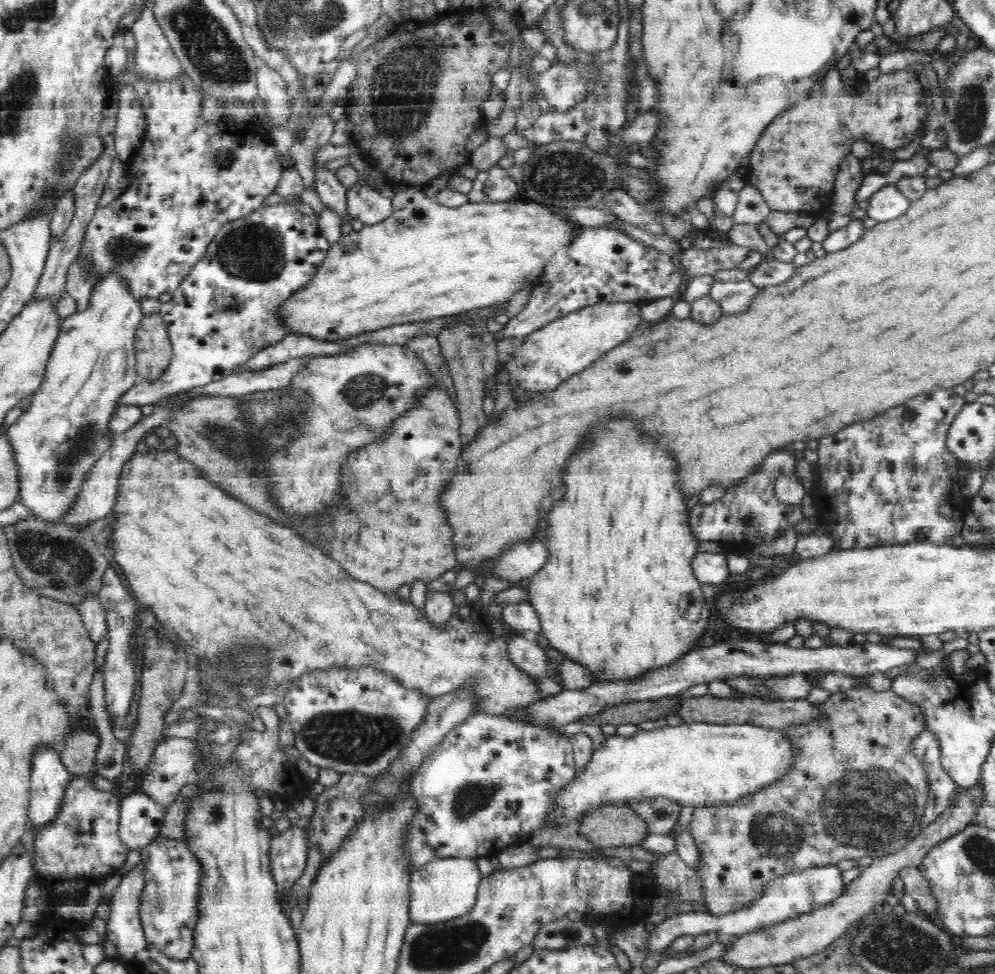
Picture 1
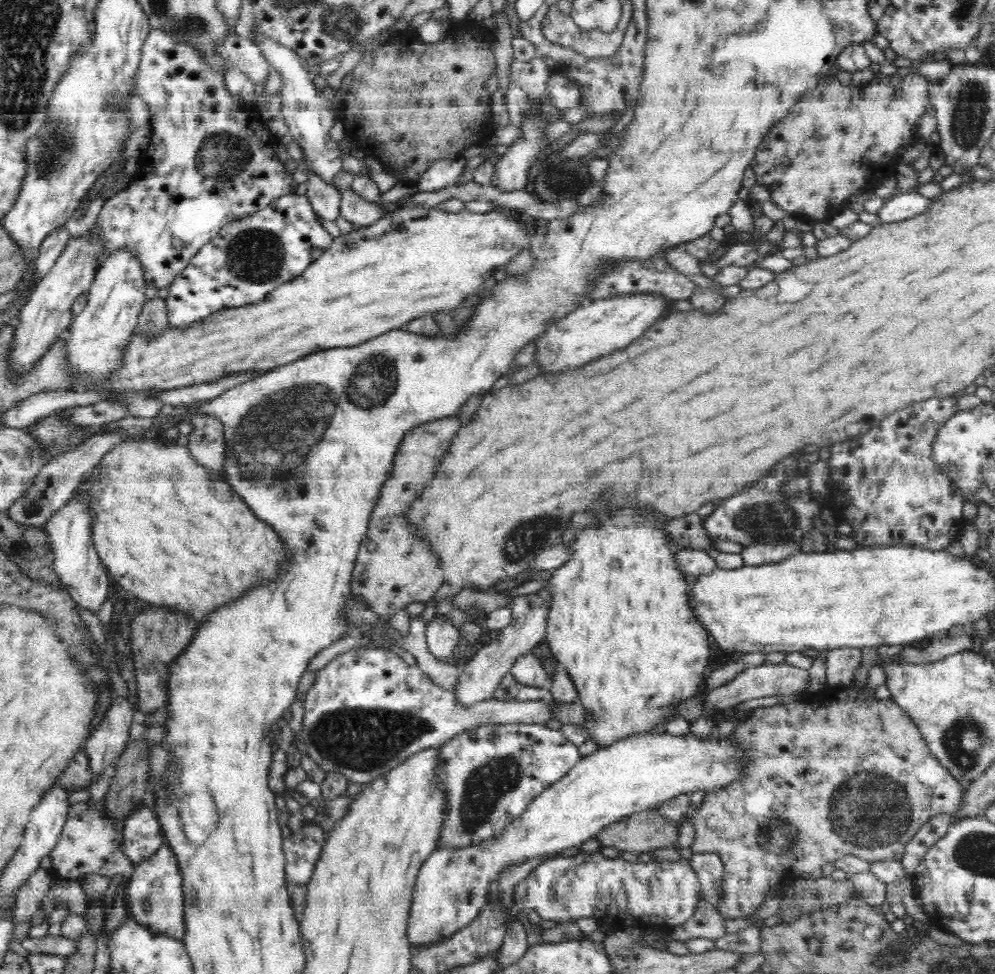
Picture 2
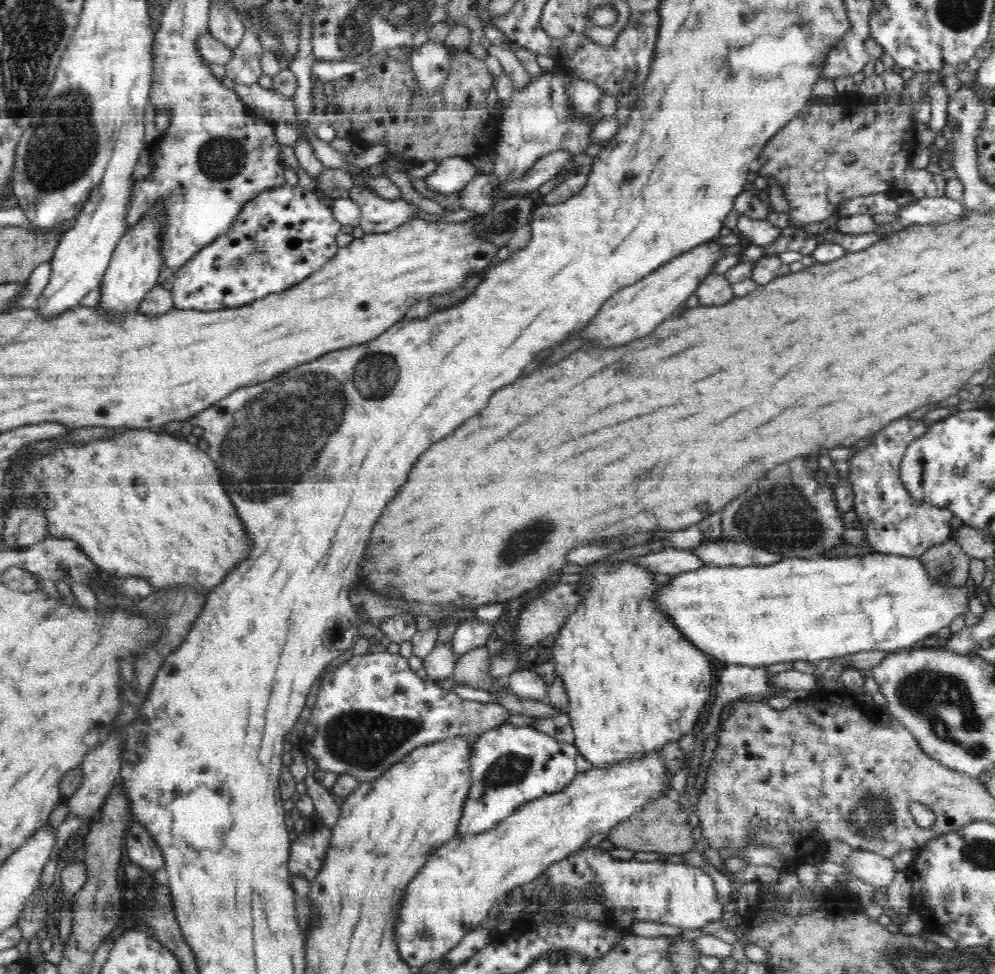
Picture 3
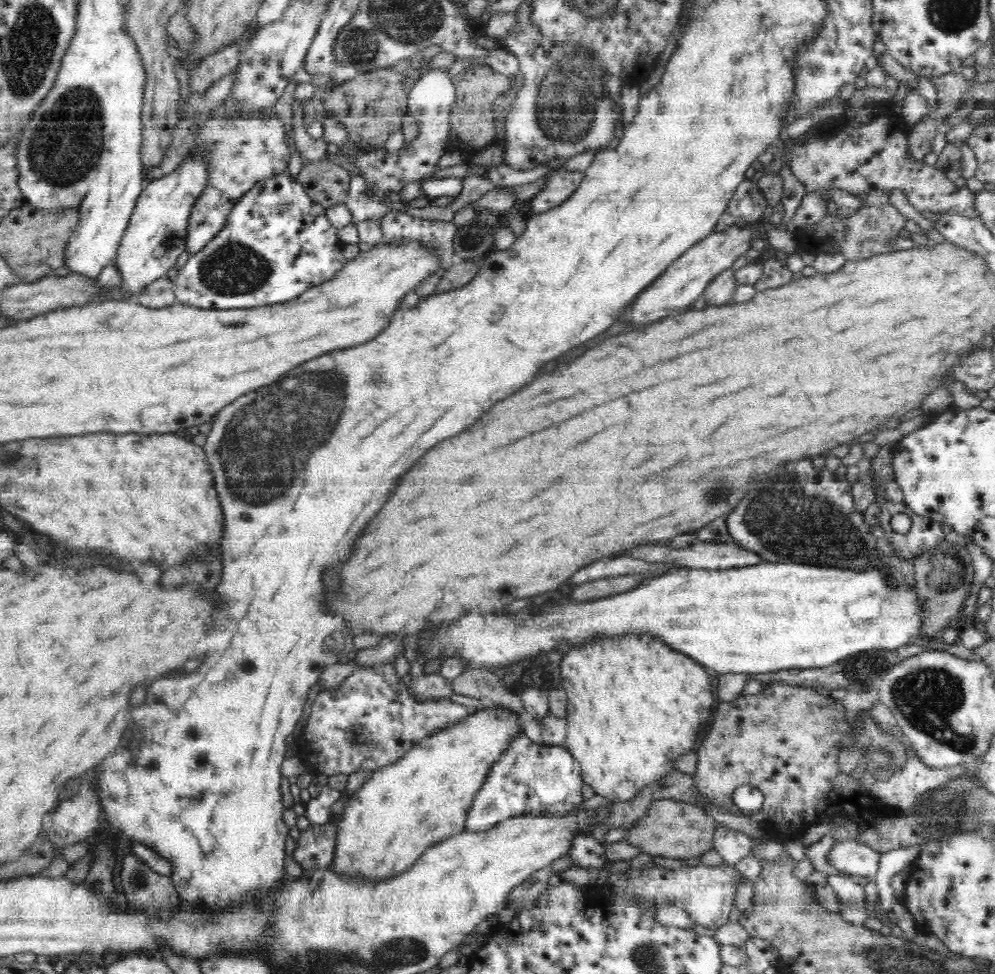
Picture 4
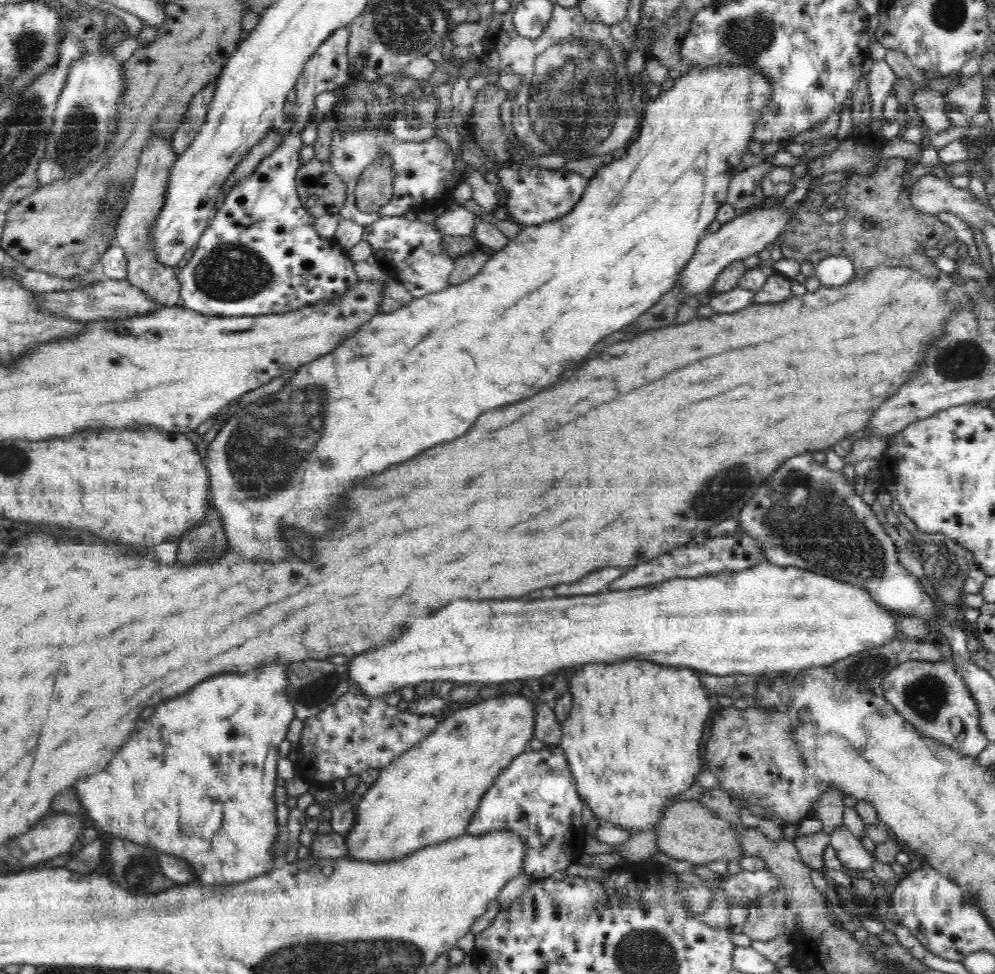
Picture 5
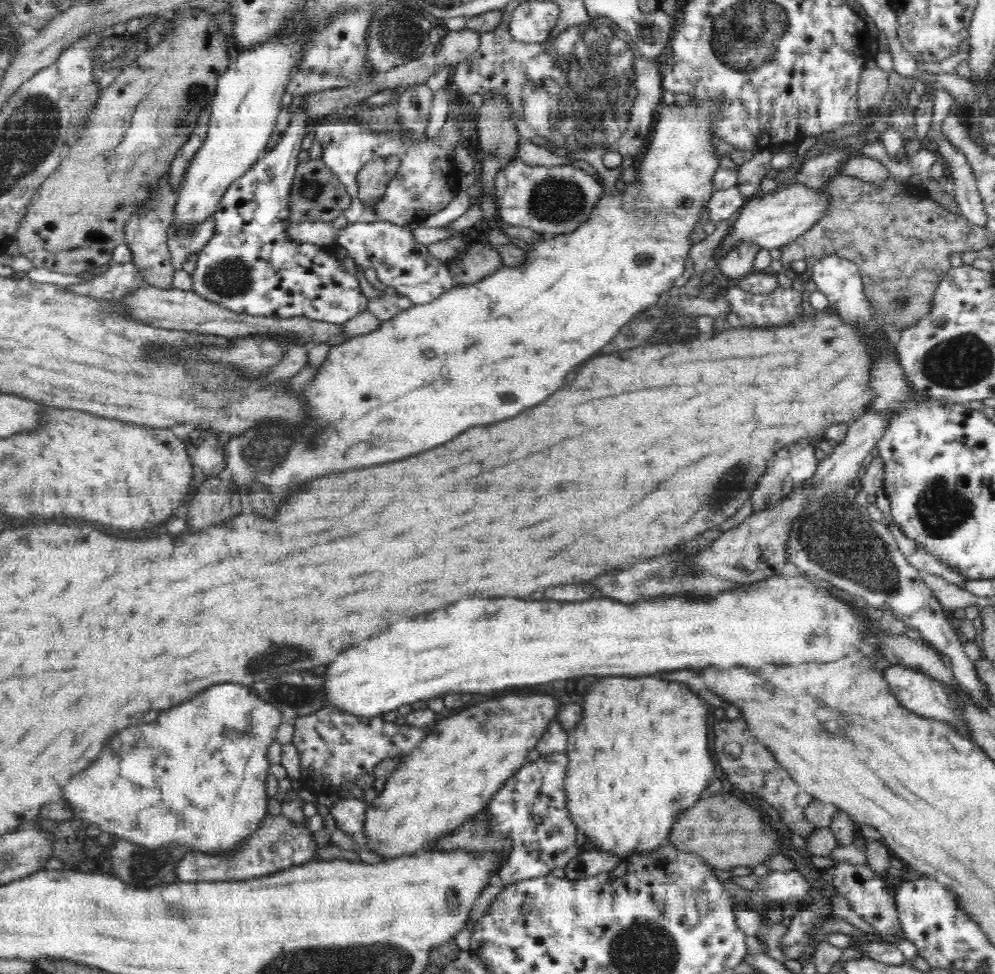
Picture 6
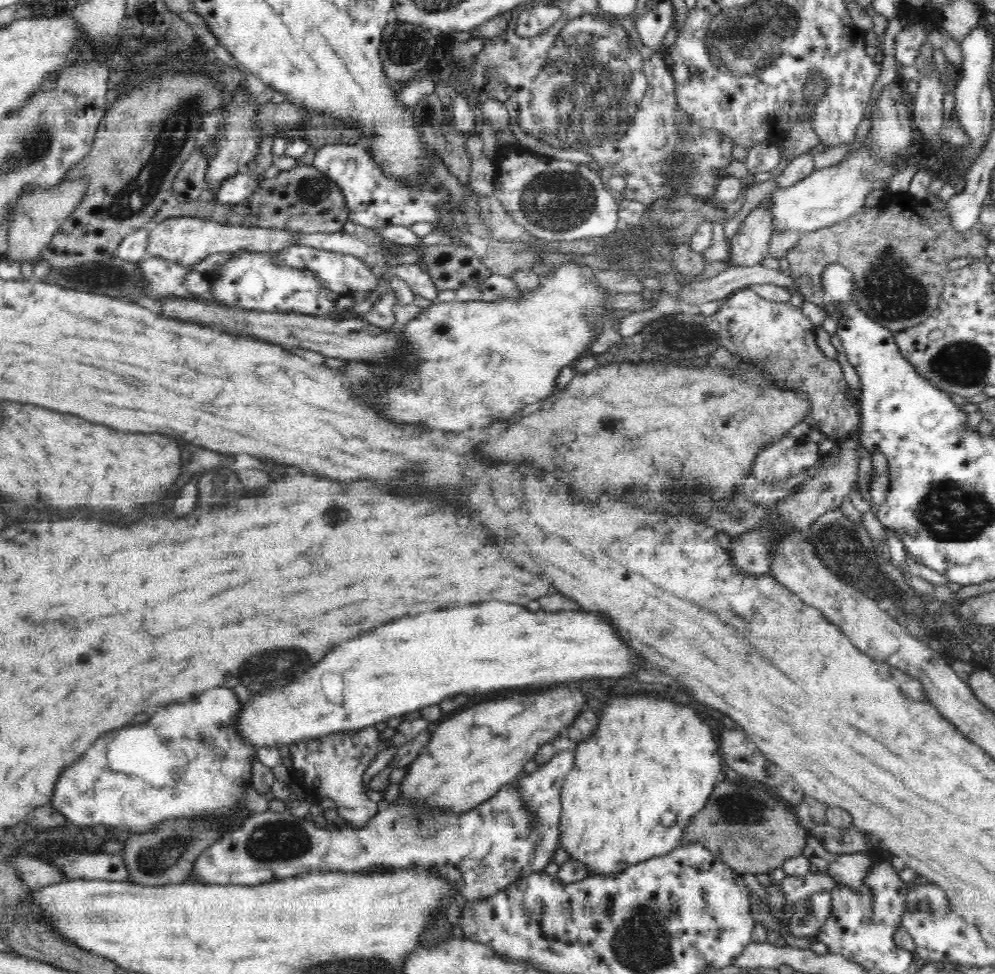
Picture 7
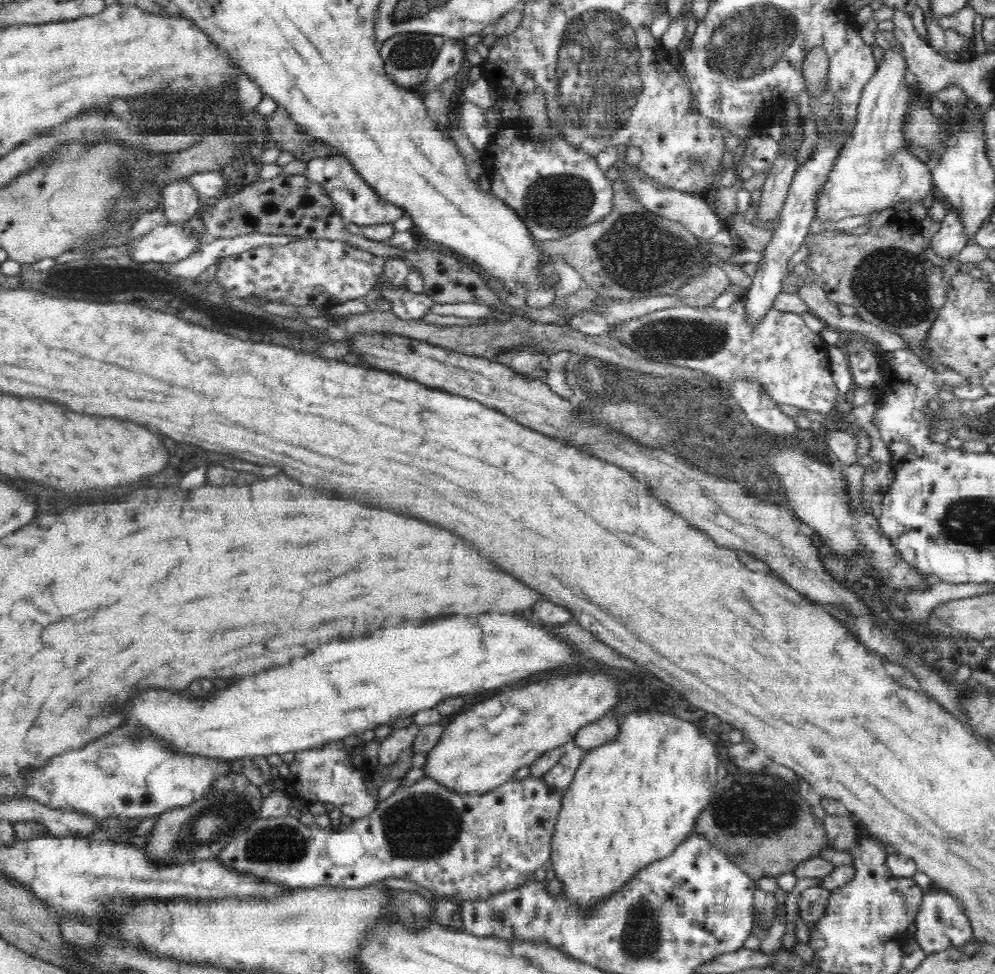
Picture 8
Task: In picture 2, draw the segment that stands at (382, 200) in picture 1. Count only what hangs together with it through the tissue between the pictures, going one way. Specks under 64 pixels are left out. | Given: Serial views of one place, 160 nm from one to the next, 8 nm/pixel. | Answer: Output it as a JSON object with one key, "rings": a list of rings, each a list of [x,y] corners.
{"rings":[[[351,188],[341,191],[340,215],[344,220],[365,227],[380,220],[383,217],[382,214],[384,211],[380,203],[374,203],[374,201],[370,203],[362,199]]]}

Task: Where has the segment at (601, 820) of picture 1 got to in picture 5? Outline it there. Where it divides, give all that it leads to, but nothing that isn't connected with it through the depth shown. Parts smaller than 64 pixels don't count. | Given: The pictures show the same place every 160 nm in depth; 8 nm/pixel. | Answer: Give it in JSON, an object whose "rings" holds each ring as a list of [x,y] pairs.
{"rings":[[[699,800],[676,801],[667,806],[654,832],[655,851],[664,852],[678,860],[688,860],[695,865],[706,865],[717,860],[726,861],[728,864],[731,860],[739,861],[744,856],[742,842],[736,842],[736,832],[730,828],[730,824],[720,820],[718,814]]]}

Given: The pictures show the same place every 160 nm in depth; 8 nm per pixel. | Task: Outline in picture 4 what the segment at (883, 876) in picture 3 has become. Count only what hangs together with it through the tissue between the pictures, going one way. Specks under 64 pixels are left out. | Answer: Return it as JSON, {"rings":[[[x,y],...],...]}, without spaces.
{"rings":[[[855,838],[835,842],[827,861],[841,874],[874,877],[878,872],[880,853]]]}

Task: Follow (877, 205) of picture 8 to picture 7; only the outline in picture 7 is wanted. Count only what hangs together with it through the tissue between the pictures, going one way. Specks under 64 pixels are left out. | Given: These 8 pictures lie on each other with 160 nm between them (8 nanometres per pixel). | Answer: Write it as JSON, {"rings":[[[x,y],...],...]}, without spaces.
{"rings":[[[890,84],[883,90],[880,104],[872,110],[870,116],[870,134],[860,148],[848,152],[848,158],[836,166],[814,170],[810,176],[796,182],[794,186],[776,188],[773,191],[769,208],[774,233],[810,233],[854,216],[862,210],[868,192],[888,184],[895,170],[910,156],[910,146],[914,140],[913,110],[902,104],[904,94],[900,86]]]}

